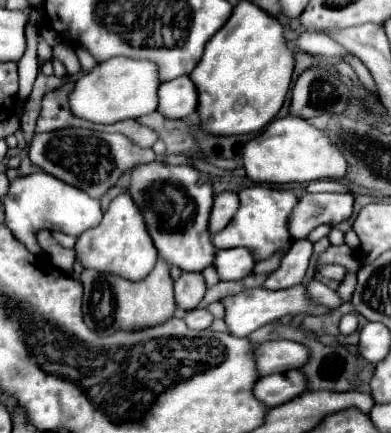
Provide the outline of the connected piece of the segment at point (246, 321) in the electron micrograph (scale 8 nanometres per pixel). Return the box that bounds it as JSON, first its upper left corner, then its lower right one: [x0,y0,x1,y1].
[222,285,332,337]

